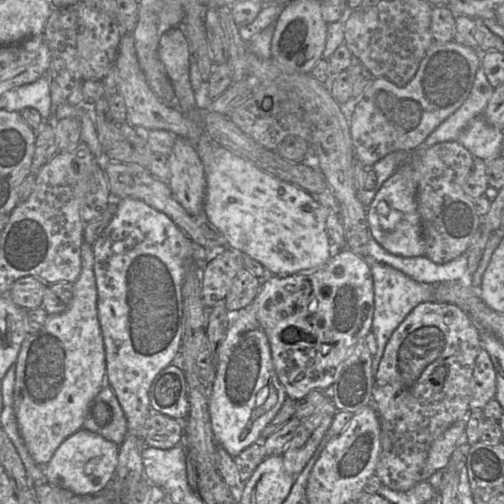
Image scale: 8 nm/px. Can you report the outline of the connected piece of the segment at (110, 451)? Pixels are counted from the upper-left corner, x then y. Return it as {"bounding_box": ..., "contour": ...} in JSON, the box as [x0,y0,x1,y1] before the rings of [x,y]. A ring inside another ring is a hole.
{"bounding_box":[45,429,120,495],"contour":[[[80,429],[66,438],[45,466],[45,481],[77,495],[95,495],[103,492],[115,477],[120,446],[101,435]]]}

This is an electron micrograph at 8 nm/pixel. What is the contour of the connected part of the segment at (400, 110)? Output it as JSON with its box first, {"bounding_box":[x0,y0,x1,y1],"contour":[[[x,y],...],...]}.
{"bounding_box":[376,91,422,131],"contour":[[[380,91],[376,104],[387,119],[405,131],[415,129],[422,118],[422,107],[411,99],[399,99],[391,92]]]}

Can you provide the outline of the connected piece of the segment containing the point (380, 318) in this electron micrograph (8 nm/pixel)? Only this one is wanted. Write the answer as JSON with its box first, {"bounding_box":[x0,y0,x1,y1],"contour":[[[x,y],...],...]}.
{"bounding_box":[370,261,435,378],"contour":[[[370,261],[370,265],[374,283],[372,331],[377,341],[377,351],[372,359],[372,376],[375,378],[385,347],[392,334],[418,304],[434,301],[435,285],[417,282],[401,271],[384,263]]]}

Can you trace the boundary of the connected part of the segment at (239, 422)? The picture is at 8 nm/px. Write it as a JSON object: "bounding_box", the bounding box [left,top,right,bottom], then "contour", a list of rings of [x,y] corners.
{"bounding_box":[208,304,287,458],"contour":[[[251,304],[231,314],[230,326],[219,348],[208,408],[217,445],[234,458],[262,440],[262,431],[279,412],[287,395],[274,369],[269,340]]]}

